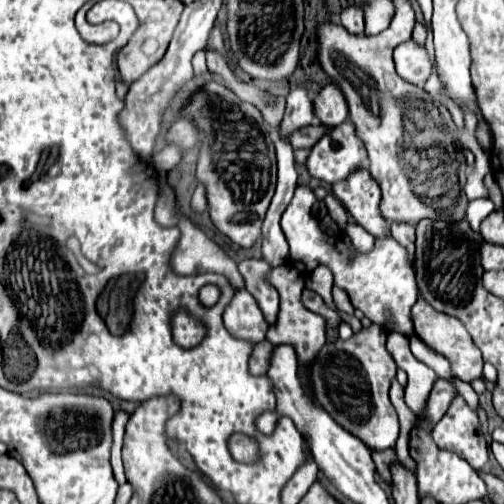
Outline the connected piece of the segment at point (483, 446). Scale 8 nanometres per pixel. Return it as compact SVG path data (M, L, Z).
M455 397L439 421L439 425L431 431L435 443L445 449L457 453L471 467L483 467L489 459L487 441L481 435L481 423L477 413L473 413L463 397Z

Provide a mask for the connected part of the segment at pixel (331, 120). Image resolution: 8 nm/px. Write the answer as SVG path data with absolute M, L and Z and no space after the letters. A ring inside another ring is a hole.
M325 85L313 99L313 113L321 125L335 127L347 119L347 103L337 85Z

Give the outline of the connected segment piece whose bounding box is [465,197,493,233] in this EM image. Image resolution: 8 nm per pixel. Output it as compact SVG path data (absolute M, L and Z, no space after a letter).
M481 197L481 199L475 199L469 203L467 207L467 221L471 225L473 231L479 233L479 227L481 227L481 221L493 211L493 201L489 197Z

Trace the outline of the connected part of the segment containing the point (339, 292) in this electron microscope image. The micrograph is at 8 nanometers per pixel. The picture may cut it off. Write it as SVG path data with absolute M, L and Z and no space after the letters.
M337 286L332 289L333 302L340 311L345 311L349 315L354 315L354 307L350 302L348 294Z

